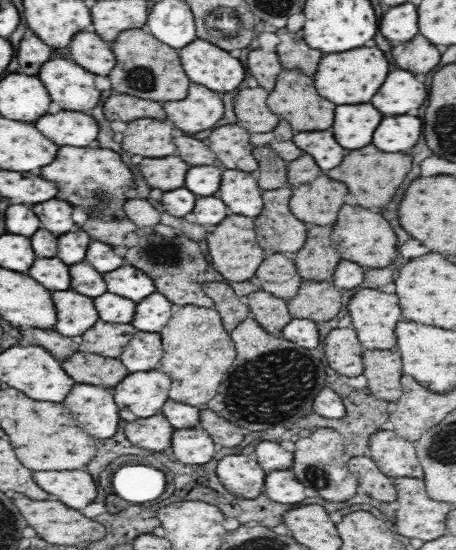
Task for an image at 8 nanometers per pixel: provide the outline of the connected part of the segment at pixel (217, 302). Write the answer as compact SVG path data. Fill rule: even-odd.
M205 281L203 292L213 300L214 308L219 312L223 327L227 331L233 331L241 321L250 316L244 298L238 296L234 289L223 281Z

